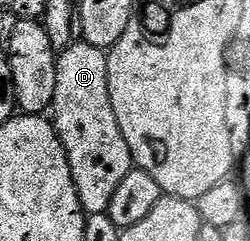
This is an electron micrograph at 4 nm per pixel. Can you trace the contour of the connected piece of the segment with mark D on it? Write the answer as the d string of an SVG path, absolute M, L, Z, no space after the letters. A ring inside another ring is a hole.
M73 42L64 52L59 53L57 85L54 88L54 102L50 112L56 133L67 152L71 166L71 176L79 192L79 200L87 215L105 215L118 190L119 183L132 171L134 165L126 140L122 137L121 127L114 115L113 102L109 92L109 64L105 49L95 48L83 42Z

